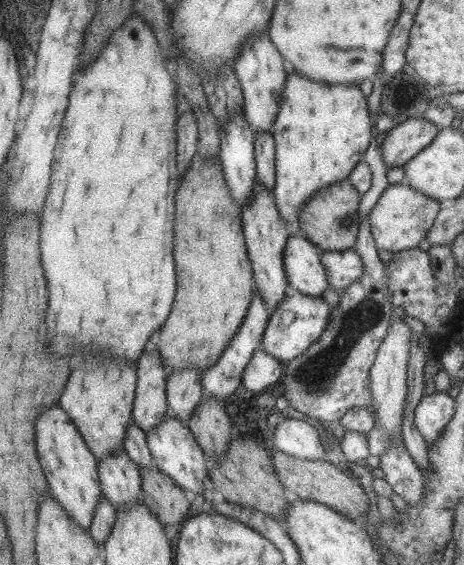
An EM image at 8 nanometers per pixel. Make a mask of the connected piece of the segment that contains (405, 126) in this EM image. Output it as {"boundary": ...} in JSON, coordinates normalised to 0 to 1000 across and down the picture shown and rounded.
{"boundary":[[[901,207],[849,219],[817,257],[832,297],[864,297],[909,262],[918,262],[944,232],[935,218]]]}

